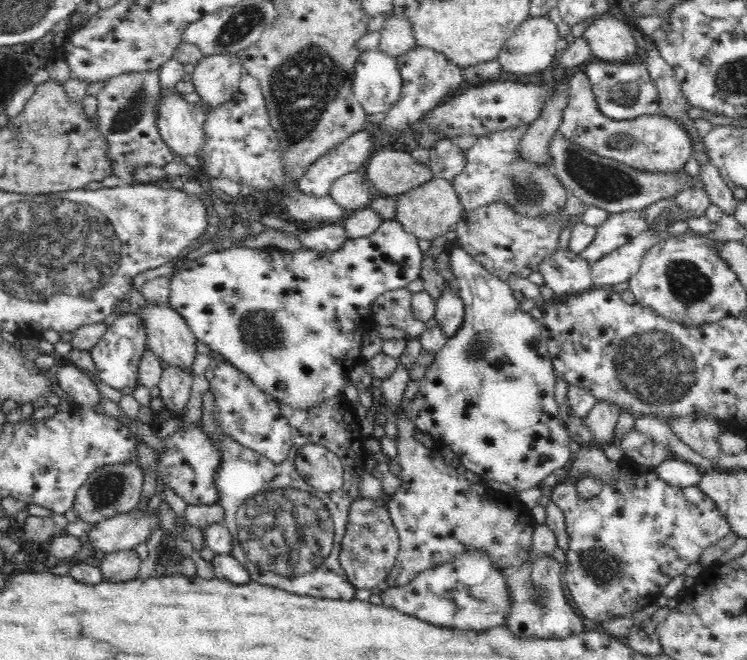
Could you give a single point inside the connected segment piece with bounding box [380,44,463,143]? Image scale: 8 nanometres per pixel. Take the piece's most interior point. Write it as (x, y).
(428, 76)

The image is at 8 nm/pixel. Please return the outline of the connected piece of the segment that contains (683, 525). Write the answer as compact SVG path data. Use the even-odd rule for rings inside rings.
M582 445L580 450L572 456L572 462L569 465L569 475L566 480L559 481L553 488L551 500L558 503L558 506L563 510L565 514L565 525L567 530L567 549L566 552L566 583L568 583L569 591L574 597L574 603L578 605L580 615L588 620L594 620L594 622L600 622L603 624L606 620L616 619L617 617L634 617L638 612L641 612L646 606L651 606L656 603L660 593L667 584L671 582L677 576L682 576L684 571L690 566L690 564L698 563L700 560L700 554L704 552L705 548L711 547L717 544L719 540L722 540L727 534L730 534L731 528L727 523L726 517L722 516L721 512L718 512L717 506L714 501L706 496L702 489L696 484L686 488L678 488L668 484L666 481L658 478L657 472L654 468L644 467L643 464L630 464L630 460L622 460L620 462L609 462L603 451L598 446ZM577 473L590 473L600 474L604 478L605 483L602 484L602 490L596 496L582 497L576 490L575 483L572 483L572 476Z

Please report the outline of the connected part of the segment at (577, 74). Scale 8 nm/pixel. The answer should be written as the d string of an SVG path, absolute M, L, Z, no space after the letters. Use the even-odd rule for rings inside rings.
M576 68L568 79L568 105L563 111L562 122L557 131L562 139L586 148L586 151L594 155L616 160L651 175L670 175L684 170L691 159L692 148L690 137L682 125L656 114L633 120L613 120L598 109L590 81L580 68Z

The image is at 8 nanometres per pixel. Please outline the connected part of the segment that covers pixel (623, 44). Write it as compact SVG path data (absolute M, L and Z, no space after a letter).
M610 13L594 17L593 22L587 26L584 37L588 39L596 60L630 63L638 56L639 48L632 27Z

